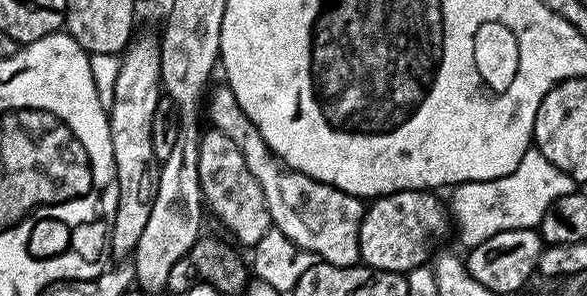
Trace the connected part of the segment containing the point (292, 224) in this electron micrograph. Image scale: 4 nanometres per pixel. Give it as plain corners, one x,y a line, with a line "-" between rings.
219,85
214,91
215,88
210,92
205,107
206,118
207,115
211,118
210,126
214,130
225,133
225,137
229,137
229,141
241,149
241,157
245,157
249,173
257,177
257,185
261,185
261,193
265,193
273,227
280,230
300,250
316,255
324,263
338,267
356,266
360,262
359,230
365,210
364,200
358,195
337,191
333,185
317,181
305,173
284,167
265,145
253,121
245,117
230,89

